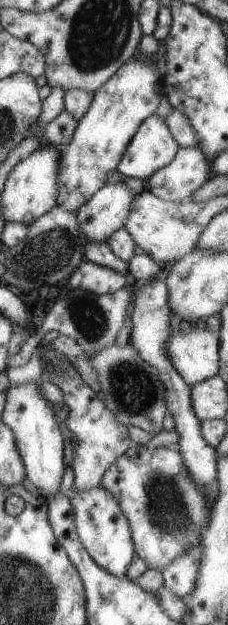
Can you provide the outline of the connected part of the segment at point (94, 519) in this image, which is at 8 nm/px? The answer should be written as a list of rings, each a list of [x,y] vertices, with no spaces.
[[[100,484],[82,493],[77,493],[73,488],[67,492],[66,496],[73,511],[75,528],[87,554],[106,573],[124,577],[126,566],[135,552],[127,519],[123,516],[118,502],[106,493]]]

